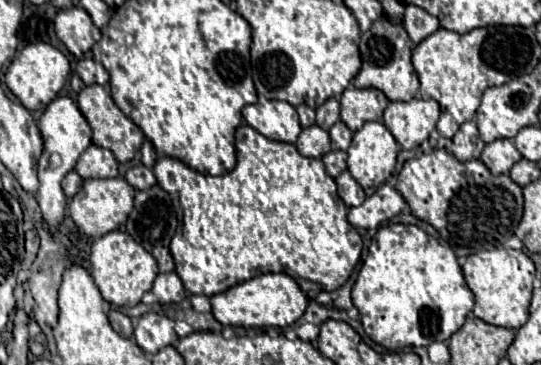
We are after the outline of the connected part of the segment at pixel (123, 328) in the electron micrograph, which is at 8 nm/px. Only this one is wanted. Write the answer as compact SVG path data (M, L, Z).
M110 310L108 312L108 320L110 320L112 328L120 336L124 336L124 338L130 338L132 336L132 322L130 322L130 318L126 314L122 314L120 310Z

